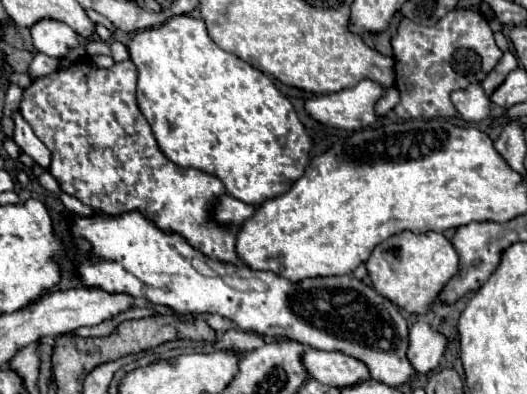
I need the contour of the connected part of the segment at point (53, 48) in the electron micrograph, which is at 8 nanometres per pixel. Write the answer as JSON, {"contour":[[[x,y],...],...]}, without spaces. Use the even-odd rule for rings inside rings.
{"contour":[[[43,19],[31,27],[31,37],[37,53],[45,53],[53,59],[63,59],[71,49],[79,47],[79,39],[65,23]]]}

